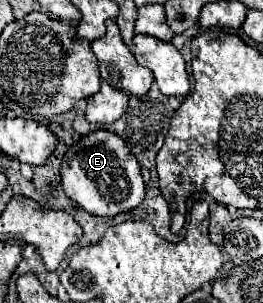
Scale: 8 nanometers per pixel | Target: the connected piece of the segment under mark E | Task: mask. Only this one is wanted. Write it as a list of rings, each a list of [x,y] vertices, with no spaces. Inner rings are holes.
[[[101,129],[81,137],[73,149],[75,151],[71,153],[69,173],[63,175],[61,185],[65,189],[65,195],[73,199],[81,209],[91,215],[115,217],[141,205],[141,199],[145,197],[141,167],[119,135]]]

